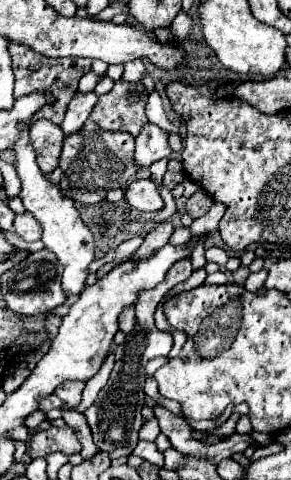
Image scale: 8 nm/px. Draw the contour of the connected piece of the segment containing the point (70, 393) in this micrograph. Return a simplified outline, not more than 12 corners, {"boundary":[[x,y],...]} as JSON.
{"boundary":[[63,382],[53,394],[75,408],[85,382]]}

